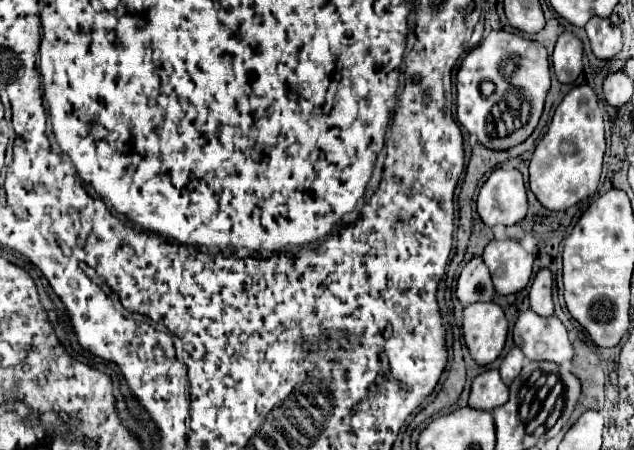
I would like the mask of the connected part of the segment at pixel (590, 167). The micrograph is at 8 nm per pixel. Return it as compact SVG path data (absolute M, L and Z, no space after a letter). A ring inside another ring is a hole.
M578 85L556 107L548 133L542 137L542 141L534 149L532 161L528 165L530 191L550 211L564 211L564 209L576 205L578 201L592 197L598 189L604 149L606 149L604 119L602 119L600 107L598 107L598 99L588 85ZM564 141L574 143L574 147L578 151L572 155L562 155L560 145Z

